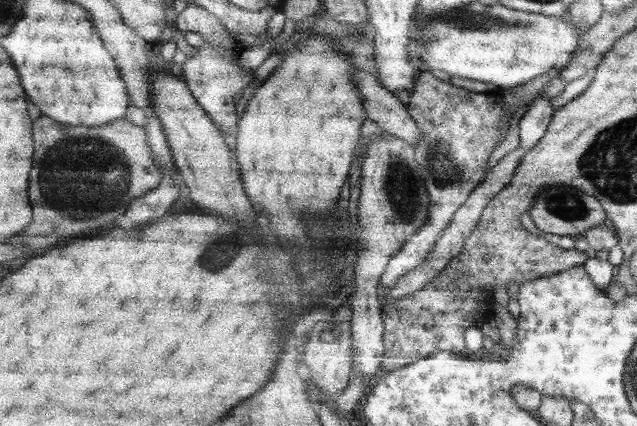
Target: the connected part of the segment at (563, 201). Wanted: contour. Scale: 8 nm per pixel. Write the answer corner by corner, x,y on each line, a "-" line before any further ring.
553,186
539,194
537,203
529,212
534,225
541,232
570,236
573,239
586,234
590,228
601,226
607,222
607,213
597,197
585,194
582,190
568,186

